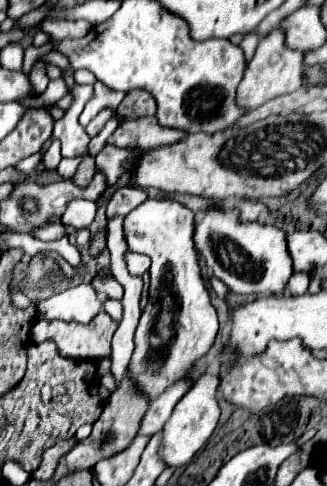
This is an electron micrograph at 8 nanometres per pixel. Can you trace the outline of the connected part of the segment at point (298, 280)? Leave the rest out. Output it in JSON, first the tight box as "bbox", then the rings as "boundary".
{"bbox":[287,272,311,296],"boundary":[[[303,272],[293,274],[293,276],[289,278],[289,282],[287,282],[287,292],[289,292],[291,296],[305,294],[307,288],[309,288],[309,280],[311,280],[311,278],[309,278],[307,274],[303,274]]]}

